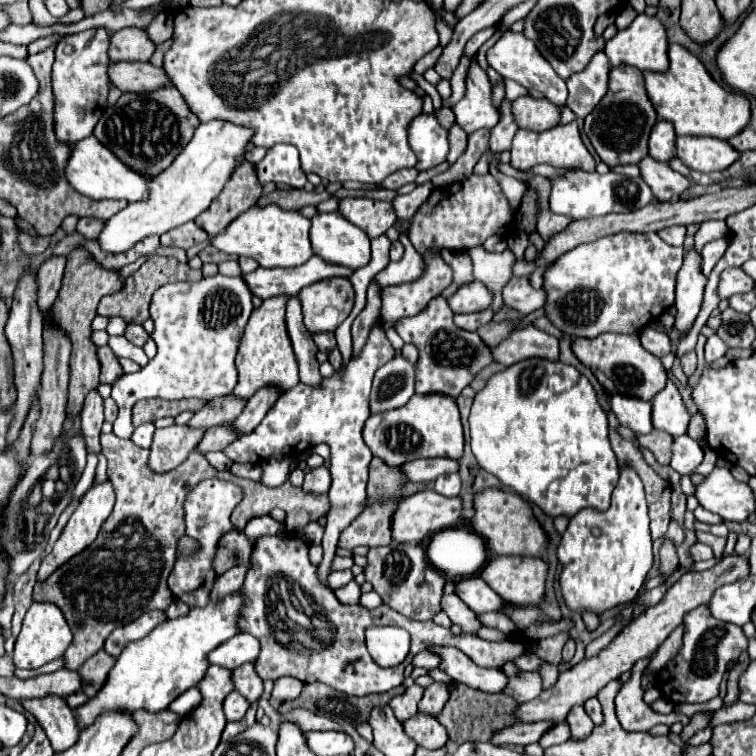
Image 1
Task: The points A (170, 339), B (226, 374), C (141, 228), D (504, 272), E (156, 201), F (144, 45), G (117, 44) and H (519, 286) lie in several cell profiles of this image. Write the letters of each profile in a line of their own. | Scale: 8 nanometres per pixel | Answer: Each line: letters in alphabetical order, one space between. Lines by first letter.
A B
C E
D
F G
H

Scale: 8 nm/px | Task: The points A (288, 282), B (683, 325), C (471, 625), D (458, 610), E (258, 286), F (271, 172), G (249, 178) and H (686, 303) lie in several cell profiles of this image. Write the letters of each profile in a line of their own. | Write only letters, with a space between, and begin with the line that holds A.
A E
B H
C D
F
G

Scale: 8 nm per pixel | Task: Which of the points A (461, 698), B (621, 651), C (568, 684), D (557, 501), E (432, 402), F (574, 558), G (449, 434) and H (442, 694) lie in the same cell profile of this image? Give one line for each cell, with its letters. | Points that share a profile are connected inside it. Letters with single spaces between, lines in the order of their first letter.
A
B C
D
E G
F
H

